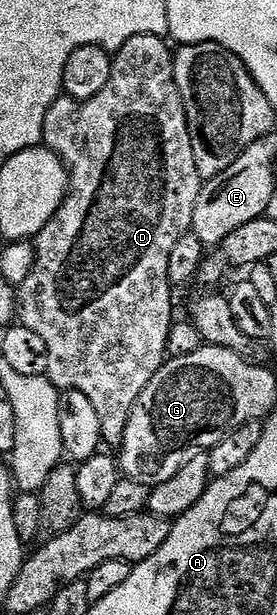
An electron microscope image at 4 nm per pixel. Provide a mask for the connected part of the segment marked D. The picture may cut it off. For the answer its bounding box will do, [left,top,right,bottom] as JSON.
[16,36,203,450]

